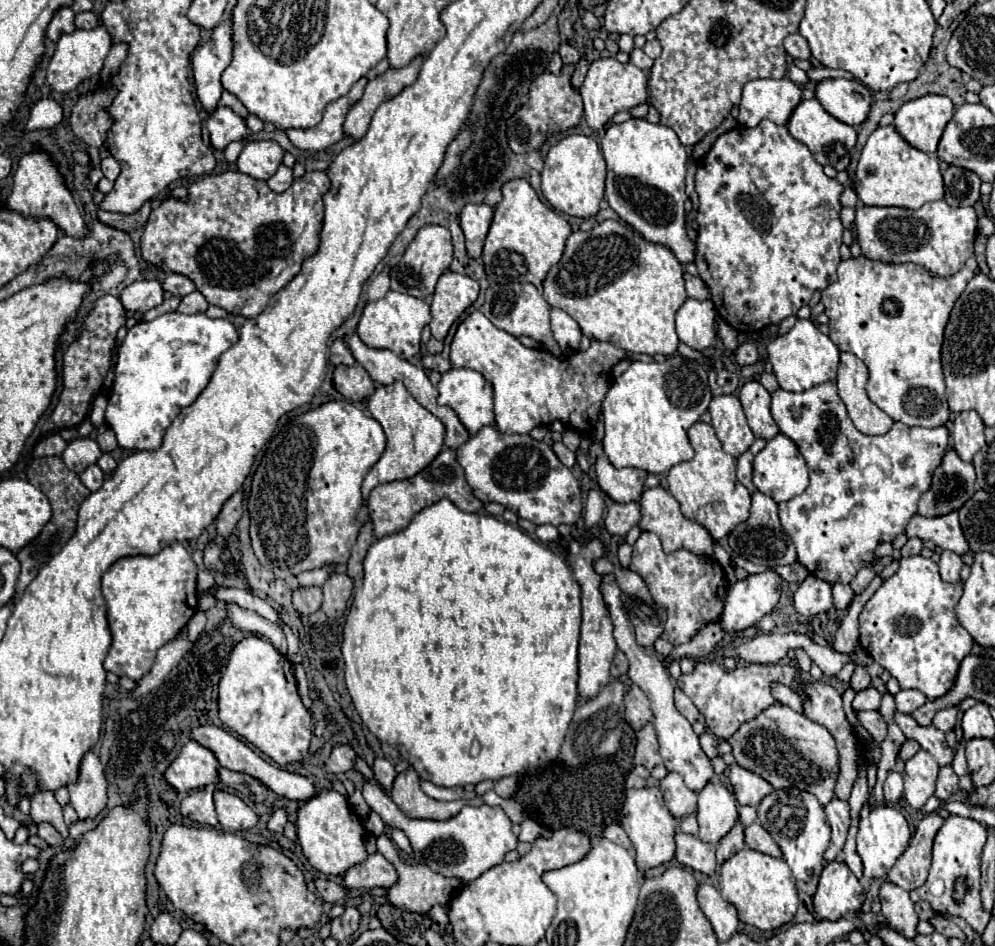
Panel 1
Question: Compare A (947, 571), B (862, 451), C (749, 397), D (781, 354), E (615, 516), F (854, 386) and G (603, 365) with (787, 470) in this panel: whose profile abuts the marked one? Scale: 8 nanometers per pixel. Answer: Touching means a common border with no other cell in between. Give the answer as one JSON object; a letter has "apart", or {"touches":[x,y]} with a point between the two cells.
{"A":"apart","B":{"touches":[805,463]},"C":{"touches":[773,437]},"D":"apart","E":"apart","F":"apart","G":"apart"}

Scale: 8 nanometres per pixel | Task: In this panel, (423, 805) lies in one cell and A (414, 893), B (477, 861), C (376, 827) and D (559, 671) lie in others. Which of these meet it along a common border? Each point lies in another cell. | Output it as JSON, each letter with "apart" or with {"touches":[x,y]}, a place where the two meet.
{"A":"apart","B":{"touches":[422,818]},"C":"apart","D":{"touches":[415,771]}}

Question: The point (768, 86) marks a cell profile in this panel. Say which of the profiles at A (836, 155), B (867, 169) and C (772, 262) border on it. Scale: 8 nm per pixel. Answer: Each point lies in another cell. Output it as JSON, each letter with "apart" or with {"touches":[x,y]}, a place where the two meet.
{"A":{"touches":[793,111]},"B":"apart","C":{"touches":[760,121]}}

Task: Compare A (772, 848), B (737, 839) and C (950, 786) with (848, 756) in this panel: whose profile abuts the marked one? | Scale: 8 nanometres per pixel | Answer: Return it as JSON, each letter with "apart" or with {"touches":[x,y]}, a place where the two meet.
{"A":"apart","B":"apart","C":"apart"}

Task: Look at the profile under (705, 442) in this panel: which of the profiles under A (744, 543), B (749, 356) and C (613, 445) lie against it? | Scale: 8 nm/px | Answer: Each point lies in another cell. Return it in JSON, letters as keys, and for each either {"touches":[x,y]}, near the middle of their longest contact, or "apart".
{"A":{"touches":[742,521]},"B":"apart","C":{"touches":[691,447]}}

